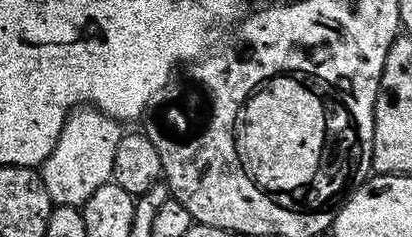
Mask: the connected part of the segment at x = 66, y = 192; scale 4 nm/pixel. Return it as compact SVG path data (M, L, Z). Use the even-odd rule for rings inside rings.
M91 112L79 114L75 120L62 125L55 151L41 166L43 179L57 206L80 209L96 194L97 188L108 185L114 179L117 148L124 133L119 122L105 120Z

